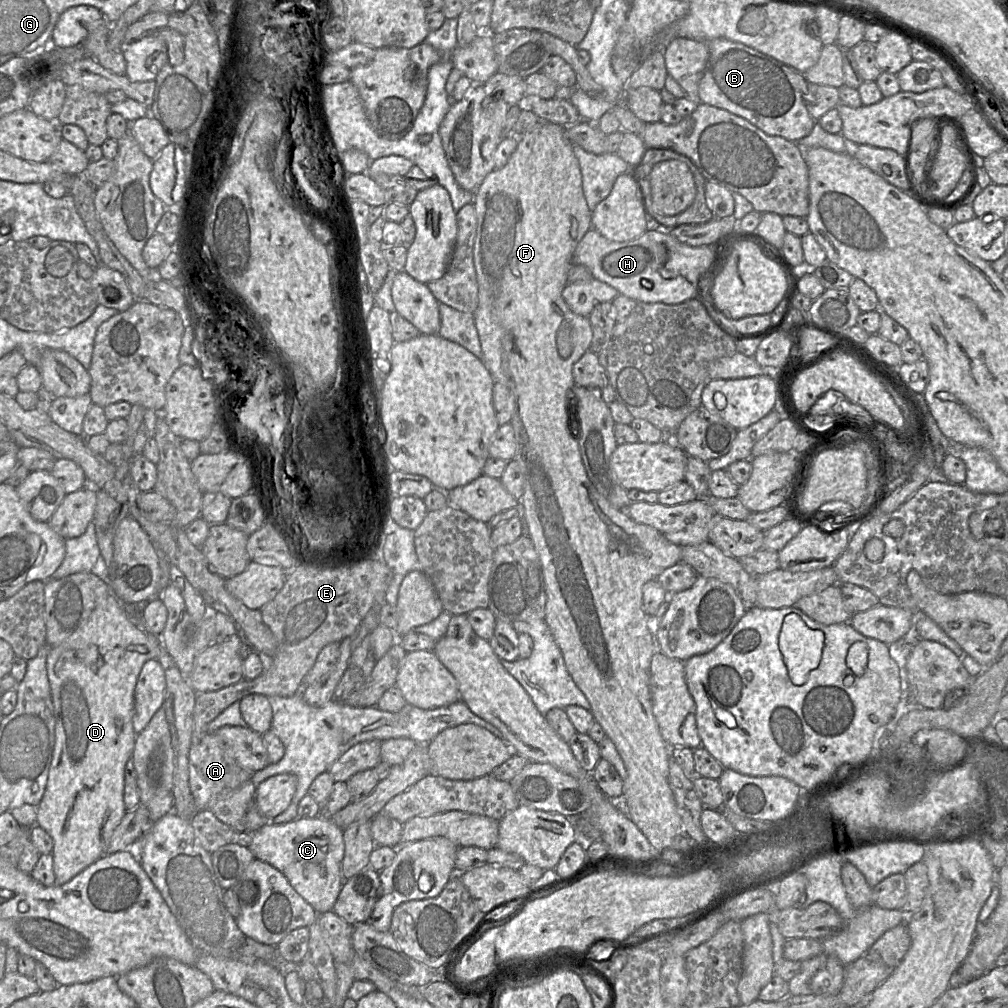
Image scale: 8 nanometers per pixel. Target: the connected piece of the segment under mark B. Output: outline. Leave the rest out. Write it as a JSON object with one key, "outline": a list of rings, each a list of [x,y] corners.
{"outline":[[[725,38],[706,41],[709,58],[699,82],[698,102],[741,116],[768,135],[798,142],[817,122],[805,105],[808,81],[803,73],[744,44]]]}

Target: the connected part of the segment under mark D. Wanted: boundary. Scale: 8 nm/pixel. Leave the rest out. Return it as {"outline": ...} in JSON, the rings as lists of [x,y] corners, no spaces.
{"outline":[[[110,595],[105,601],[101,602],[91,612],[84,624],[71,636],[59,645],[49,649],[46,667],[55,717],[55,744],[46,789],[40,804],[37,806],[36,825],[42,827],[53,839],[54,846],[51,854],[53,856],[53,870],[56,878],[55,885],[57,886],[67,883],[85,868],[107,854],[107,847],[113,832],[127,812],[124,804],[125,767],[128,760],[132,757],[137,735],[132,721],[135,686],[143,664],[150,659],[157,659],[159,655],[160,642],[158,638],[147,633],[137,621],[133,620],[130,617],[130,613],[125,611],[125,605],[115,595]]]}

